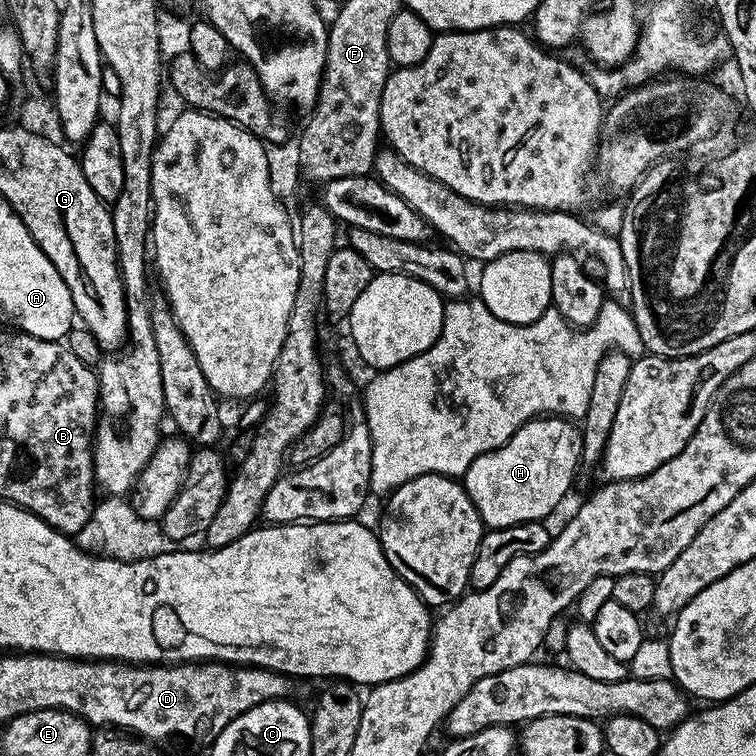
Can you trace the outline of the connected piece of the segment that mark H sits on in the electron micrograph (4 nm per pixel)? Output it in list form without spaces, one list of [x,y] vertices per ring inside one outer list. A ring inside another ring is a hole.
[[[551,414],[527,420],[500,448],[470,462],[462,483],[485,529],[505,528],[531,520],[547,521],[548,515],[572,488],[576,467],[581,467],[582,432],[571,419]]]

